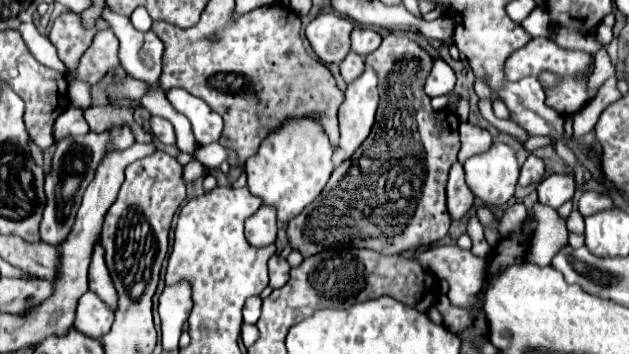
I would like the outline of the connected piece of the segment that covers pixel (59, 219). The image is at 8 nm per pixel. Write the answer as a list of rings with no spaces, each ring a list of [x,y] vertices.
[[[118,126],[118,128],[106,130],[102,134],[88,132],[86,136],[70,136],[70,138],[64,138],[56,144],[56,152],[54,152],[54,158],[52,158],[52,168],[44,178],[46,208],[44,208],[44,218],[42,218],[42,224],[40,224],[42,242],[58,246],[68,236],[68,232],[72,230],[76,212],[80,208],[82,194],[84,194],[86,186],[90,184],[98,164],[102,162],[102,158],[106,154],[106,148],[102,148],[102,144],[112,144],[118,150],[124,150],[132,142],[134,142],[134,136],[132,136],[130,128],[128,126]]]

